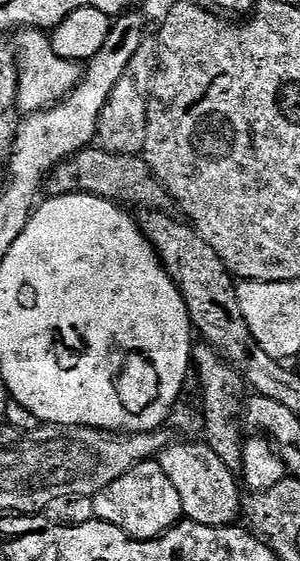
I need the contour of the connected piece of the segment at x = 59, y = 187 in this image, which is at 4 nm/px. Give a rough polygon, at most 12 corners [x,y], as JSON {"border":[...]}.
{"border":[[86,148],[64,158],[43,190],[94,194],[169,212],[173,198],[144,157]]}

